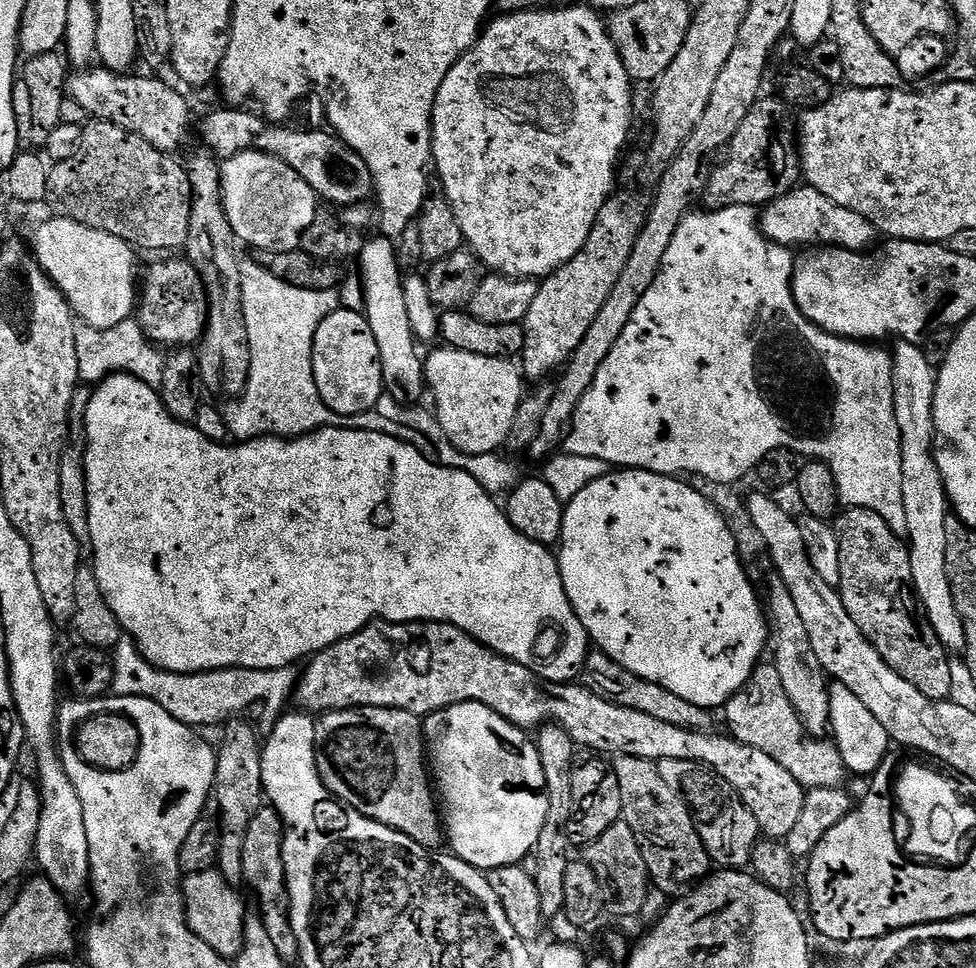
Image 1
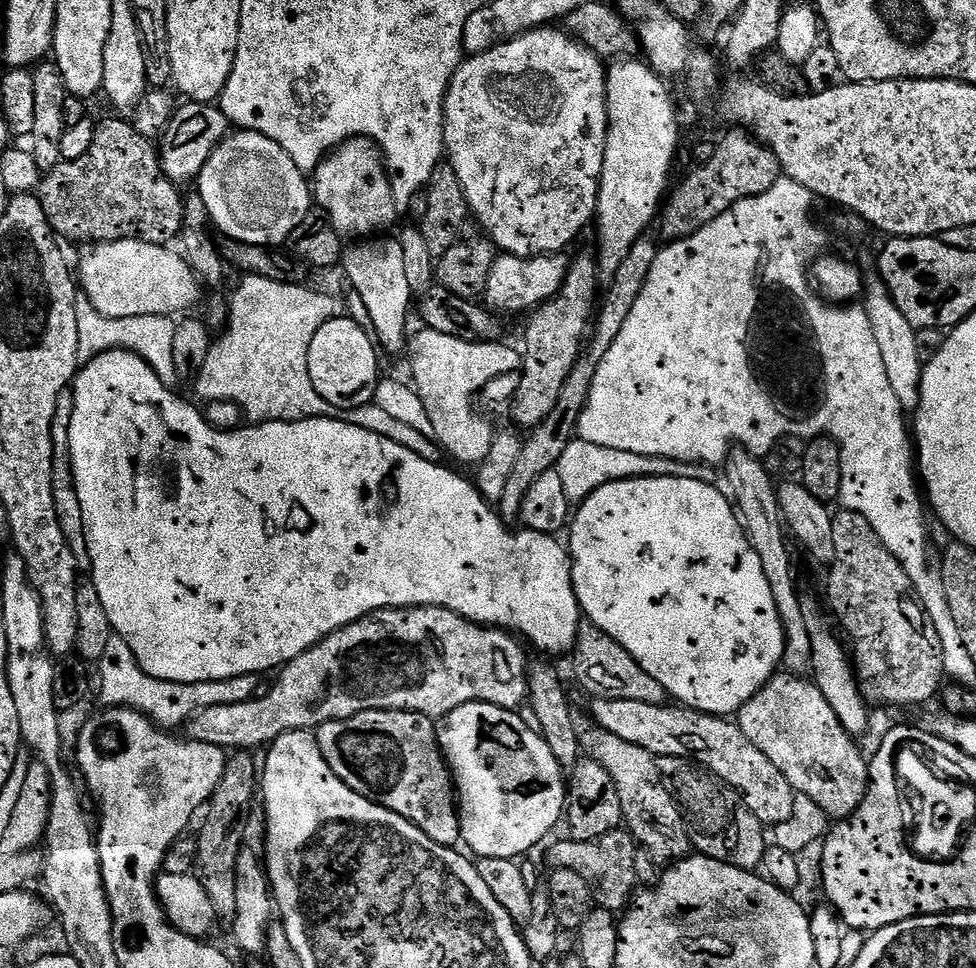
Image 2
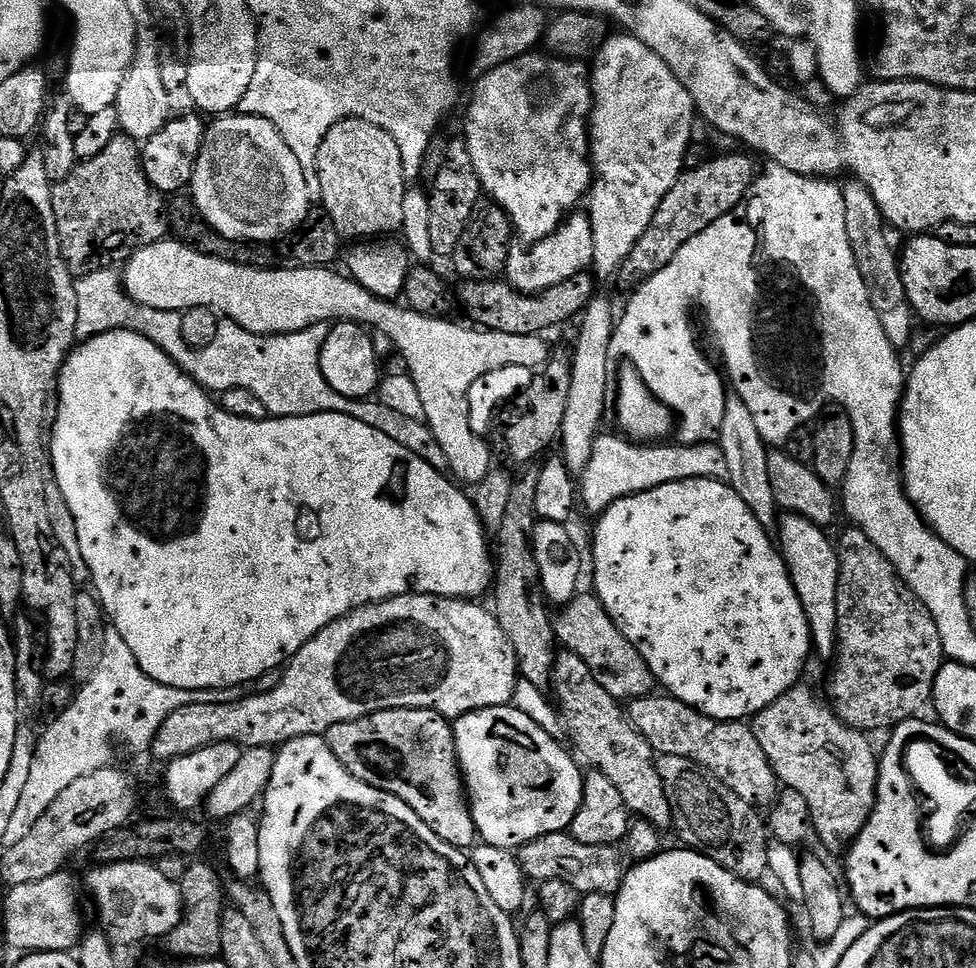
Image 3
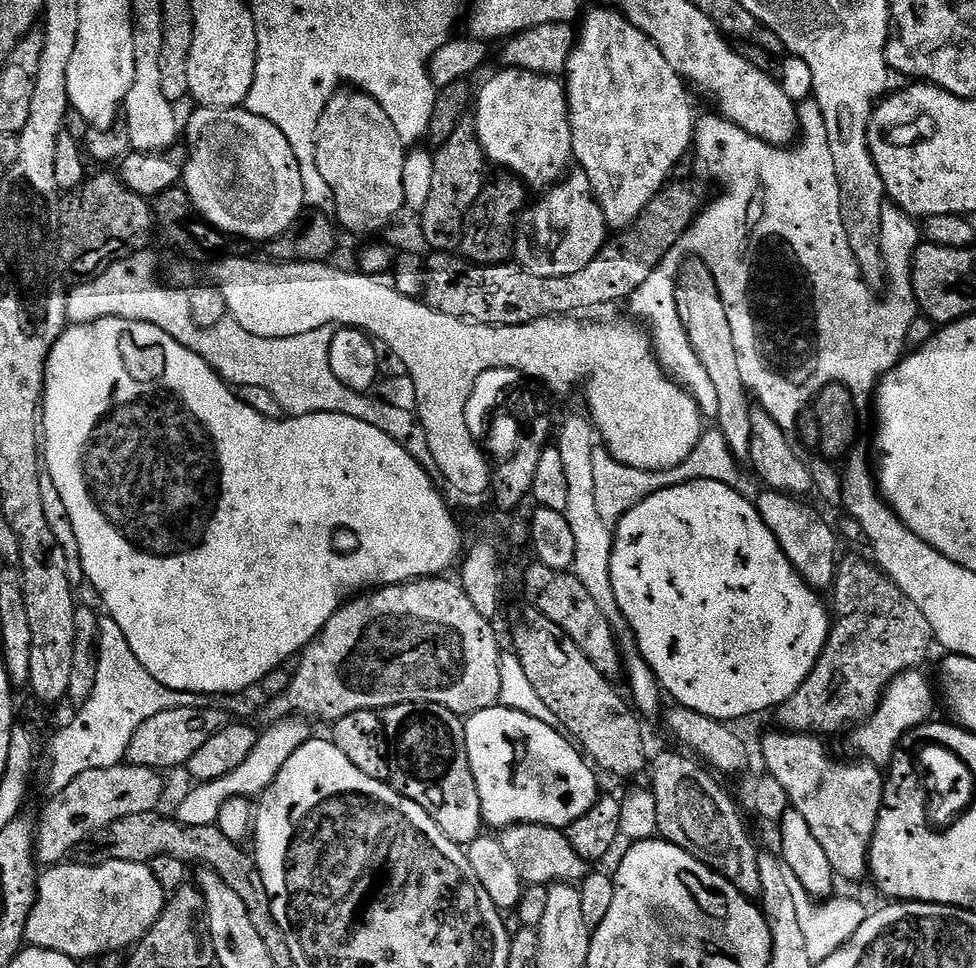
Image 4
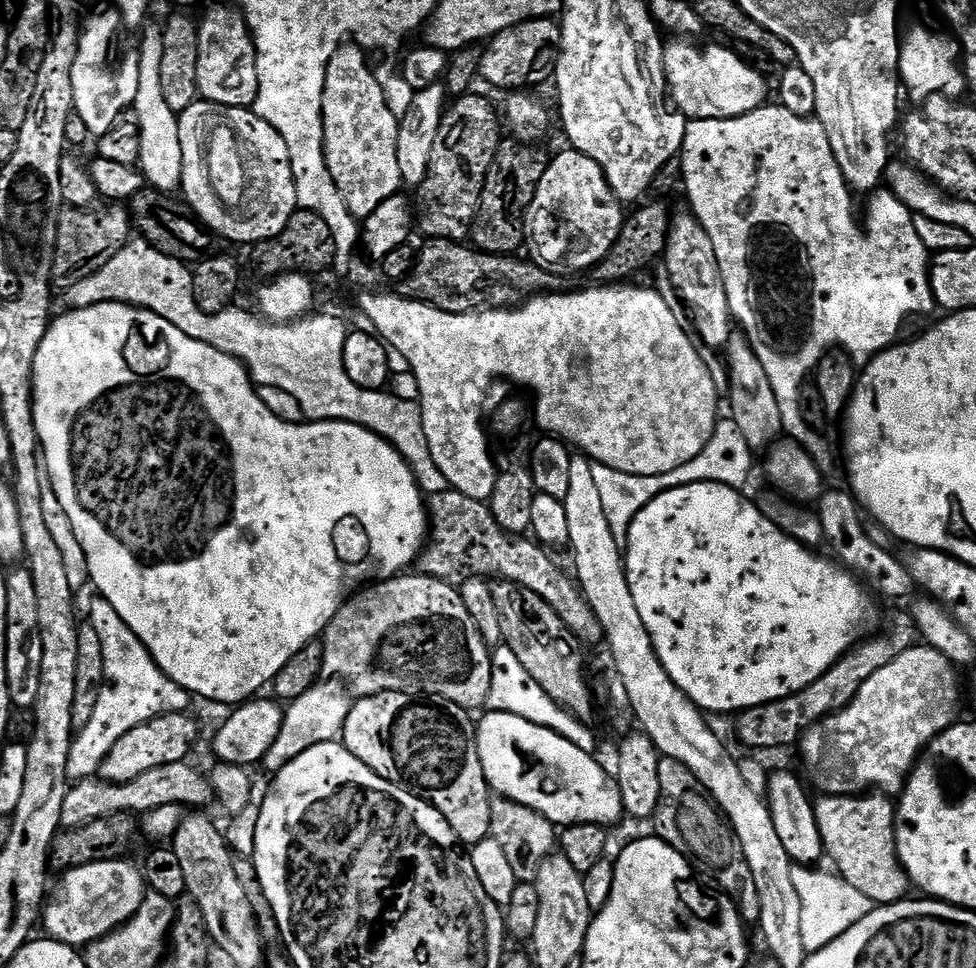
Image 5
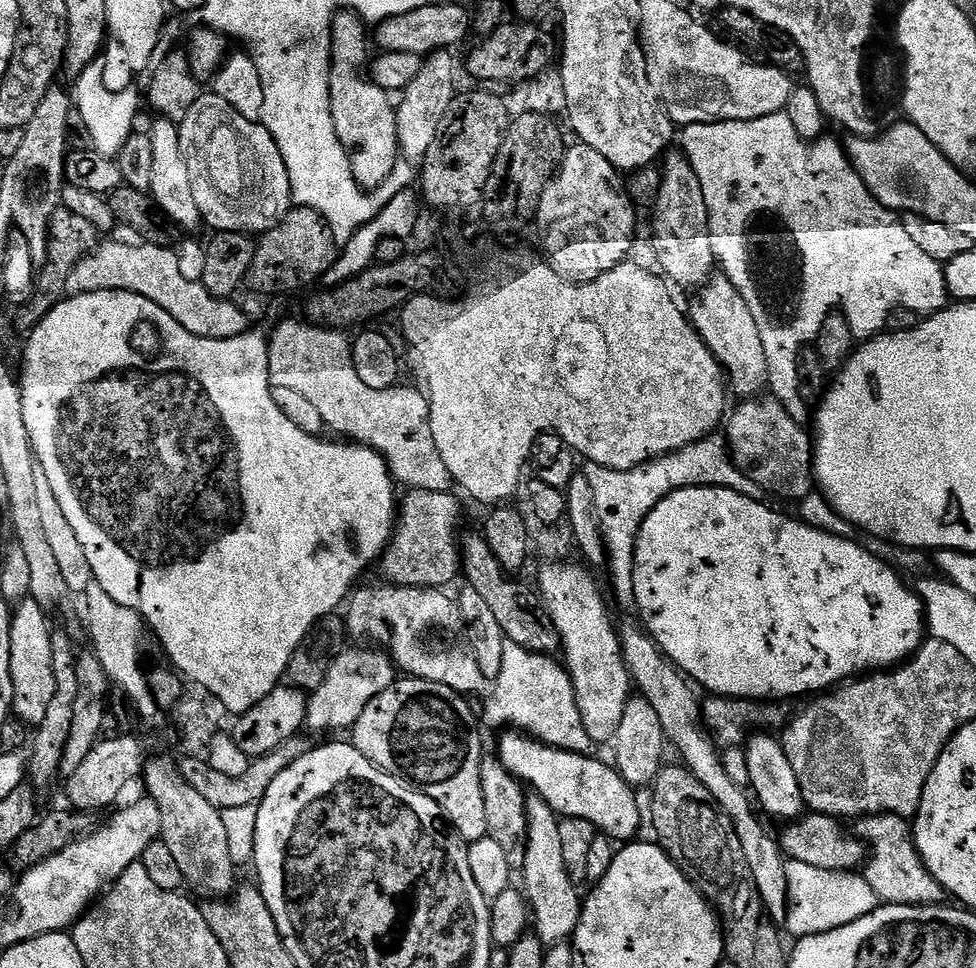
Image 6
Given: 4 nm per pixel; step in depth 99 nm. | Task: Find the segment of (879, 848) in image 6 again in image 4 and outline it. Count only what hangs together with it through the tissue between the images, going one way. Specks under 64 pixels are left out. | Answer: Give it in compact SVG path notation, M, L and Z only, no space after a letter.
M775 730L764 736L760 752L764 755L767 775L778 778L786 790L789 805L802 814L814 838L822 842L830 866L844 880L865 879L868 845L878 822L880 803L884 800L885 777L879 765L865 760L842 762L834 760L821 737L807 732Z

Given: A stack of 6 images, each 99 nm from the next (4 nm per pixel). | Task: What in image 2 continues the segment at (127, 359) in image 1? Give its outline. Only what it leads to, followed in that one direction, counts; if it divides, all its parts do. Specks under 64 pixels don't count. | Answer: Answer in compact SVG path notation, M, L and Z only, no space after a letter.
M80 294L76 298L78 318L78 354L87 362L107 352L121 348L141 356L152 367L162 382L171 385L177 379L174 366L174 330L177 321L170 316L139 316L138 318L106 318L94 308L88 297Z

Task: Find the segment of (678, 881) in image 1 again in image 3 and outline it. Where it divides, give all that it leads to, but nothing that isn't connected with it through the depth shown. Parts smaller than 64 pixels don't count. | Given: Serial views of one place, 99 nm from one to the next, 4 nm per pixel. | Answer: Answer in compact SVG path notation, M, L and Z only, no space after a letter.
M567 650L556 657L550 692L556 695L554 704L564 721L567 739L572 739L571 747L577 753L580 751L595 771L606 774L606 778L614 782L629 813L659 830L671 829L672 811L666 798L664 780L656 769L657 753L652 751L650 742L642 738L640 731L628 719L621 701L606 694L606 690L598 686L590 666L586 666L578 654Z

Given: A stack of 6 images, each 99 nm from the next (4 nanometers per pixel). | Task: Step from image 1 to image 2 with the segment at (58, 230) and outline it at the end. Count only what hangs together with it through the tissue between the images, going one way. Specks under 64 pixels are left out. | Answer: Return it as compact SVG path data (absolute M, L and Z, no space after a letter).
M141 240L97 244L80 260L78 284L96 310L106 318L170 316L192 308L200 300L201 281L179 251Z

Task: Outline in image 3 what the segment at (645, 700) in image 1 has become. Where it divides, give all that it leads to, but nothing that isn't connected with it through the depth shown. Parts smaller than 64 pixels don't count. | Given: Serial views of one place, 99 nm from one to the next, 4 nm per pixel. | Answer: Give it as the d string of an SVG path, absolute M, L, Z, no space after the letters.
M577 594L555 613L554 627L556 639L567 651L578 654L586 666L594 674L598 686L606 690L616 700L631 702L641 700L644 696L653 695L657 687L650 666L642 658L638 650L634 650L631 642L624 637L622 630L614 626L614 622L604 609L604 604L594 594Z

